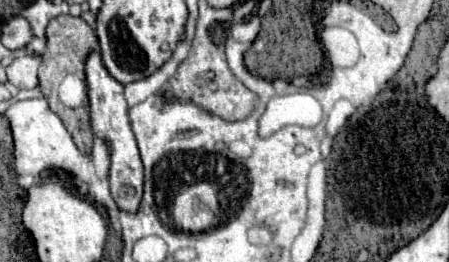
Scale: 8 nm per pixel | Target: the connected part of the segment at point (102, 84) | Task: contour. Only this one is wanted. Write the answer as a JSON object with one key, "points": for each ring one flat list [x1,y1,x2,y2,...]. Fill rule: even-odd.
{"points":[[93,51,87,57,85,73,87,73,87,87,89,87,89,103,91,103,89,109,91,109,93,133,103,137,111,147,111,167,109,167,111,195,123,211,133,213,133,211,137,211,141,195,143,195,143,165,141,165,141,157,139,157,139,149,137,149,133,131,131,131,123,85,109,75,109,71,105,69,105,65,101,61,99,51]]}

